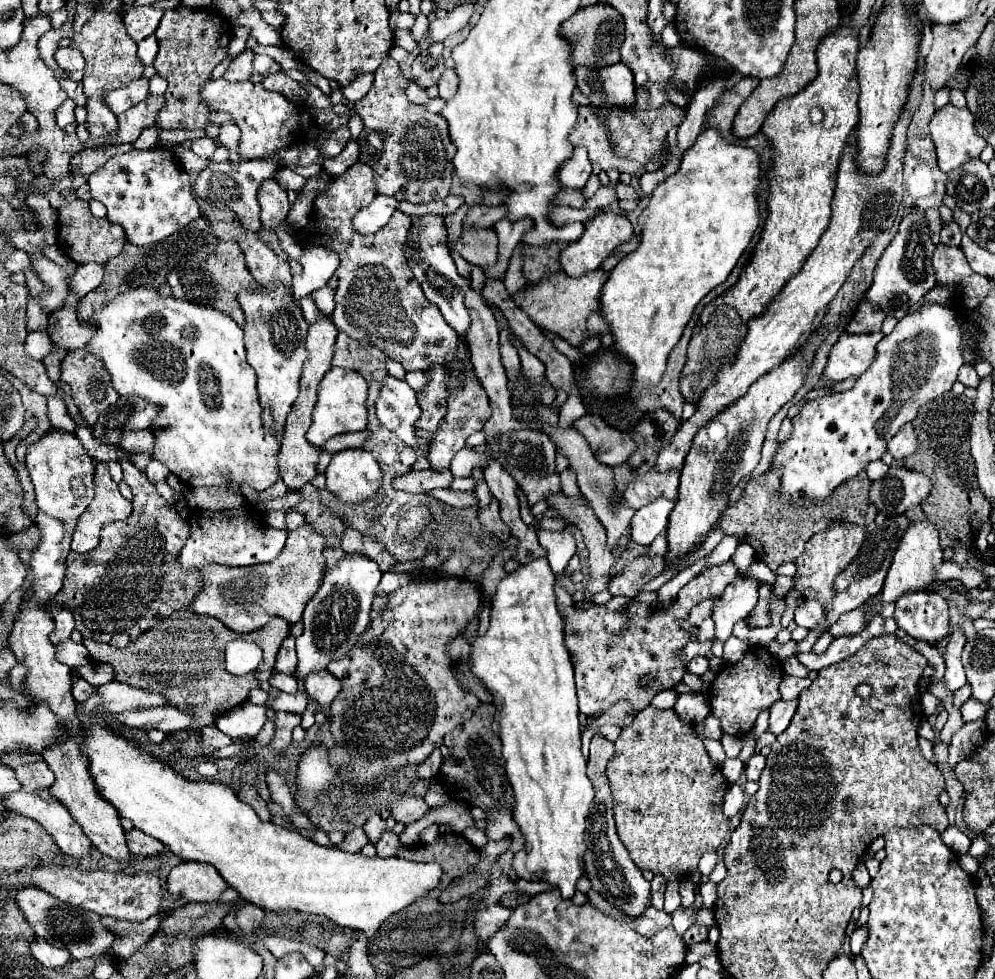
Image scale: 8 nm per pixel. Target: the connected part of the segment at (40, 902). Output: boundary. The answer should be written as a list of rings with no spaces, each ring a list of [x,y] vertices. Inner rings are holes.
[[[23,888],[23,890],[13,892],[13,898],[19,904],[19,908],[23,910],[27,922],[35,928],[35,934],[39,938],[45,938],[49,944],[53,944],[57,948],[69,950],[73,960],[101,956],[111,948],[111,944],[115,940],[115,934],[101,924],[101,916],[95,916],[95,912],[87,912],[83,908],[75,908],[71,904],[55,900],[55,898],[51,898],[51,894],[47,894],[43,890]]]

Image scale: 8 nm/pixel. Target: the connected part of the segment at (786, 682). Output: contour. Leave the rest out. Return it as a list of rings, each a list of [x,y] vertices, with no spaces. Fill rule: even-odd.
[[[783,676],[783,680],[781,680],[781,698],[783,698],[783,700],[793,700],[793,698],[797,698],[809,684],[811,684],[811,678]]]

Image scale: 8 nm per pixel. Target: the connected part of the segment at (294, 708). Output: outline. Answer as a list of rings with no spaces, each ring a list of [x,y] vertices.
[[[299,686],[299,690],[295,694],[285,694],[285,692],[277,692],[275,698],[269,702],[269,708],[273,710],[283,710],[283,712],[293,712],[293,714],[303,714],[307,708],[307,692],[303,686]]]

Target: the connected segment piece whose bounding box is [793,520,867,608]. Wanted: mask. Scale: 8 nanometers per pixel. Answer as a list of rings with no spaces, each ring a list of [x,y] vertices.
[[[837,520],[827,530],[815,534],[805,544],[803,554],[795,560],[797,576],[793,580],[793,588],[797,592],[801,592],[803,598],[817,600],[825,608],[827,602],[835,596],[835,576],[839,576],[839,572],[843,572],[843,568],[847,568],[847,564],[851,564],[851,560],[857,556],[861,544],[865,540],[865,534],[867,534],[865,526],[843,524],[843,520]]]

